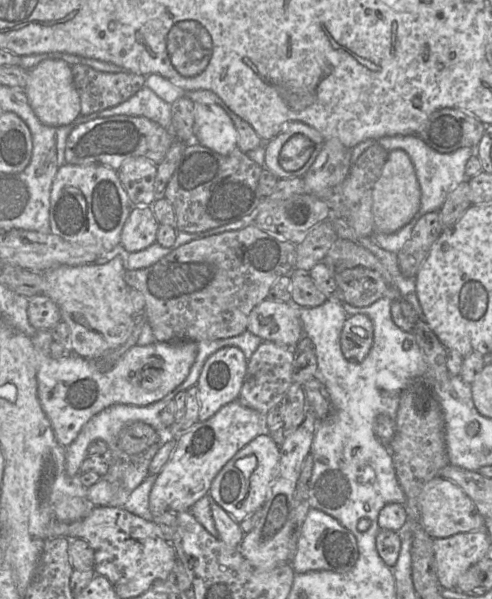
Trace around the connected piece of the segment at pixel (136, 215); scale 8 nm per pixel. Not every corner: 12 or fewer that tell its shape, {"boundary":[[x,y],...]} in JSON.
{"boundary":[[133,206],[120,234],[128,252],[156,242],[150,206]]}

